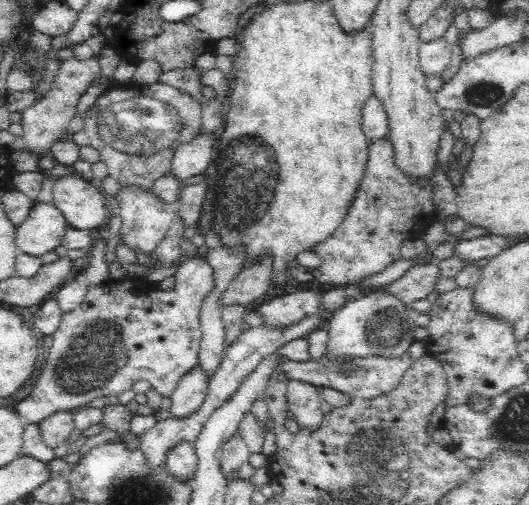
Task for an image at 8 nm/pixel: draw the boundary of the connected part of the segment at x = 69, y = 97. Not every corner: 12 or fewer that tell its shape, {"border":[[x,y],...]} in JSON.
{"border":[[98,56],[60,58],[49,91],[21,112],[39,154],[69,130],[101,75]]}

